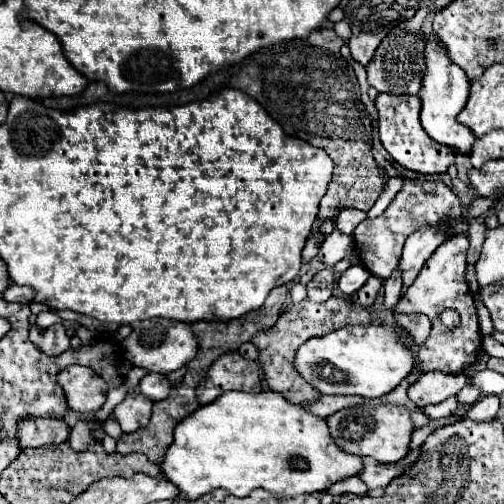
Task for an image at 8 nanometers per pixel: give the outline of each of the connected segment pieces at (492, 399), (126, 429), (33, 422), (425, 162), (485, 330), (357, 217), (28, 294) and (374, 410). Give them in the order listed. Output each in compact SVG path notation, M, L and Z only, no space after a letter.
M484 395L478 403L474 403L470 407L466 417L474 419L474 421L492 421L496 417L496 411L498 411L498 397L496 395Z
M138 387L128 389L124 401L116 405L114 417L120 423L124 433L132 433L144 425L148 425L152 415L152 401L140 393Z
M24 417L18 421L18 439L20 447L44 447L58 445L68 441L70 427L64 419L42 419L42 417Z
M378 93L374 103L380 113L380 125L378 125L380 143L398 165L422 175L438 175L448 171L448 167L454 163L456 151L452 147L438 145L434 139L426 137L426 131L420 125L420 99L416 95Z
M476 302L476 309L479 318L480 330L483 336L492 335L493 323L490 314L482 303Z
M344 209L344 211L340 213L340 217L338 217L338 229L340 229L342 233L352 233L354 227L356 227L358 223L366 221L366 219L368 219L368 215L362 213L362 211L356 211L356 209Z
M10 285L6 291L6 301L16 301L16 303L26 303L30 305L34 301L34 289L30 287L20 287L20 285Z
M354 405L342 411L336 411L328 419L330 433L340 449L360 457L372 457L380 463L398 463L408 455L410 439L414 433L414 423L410 411L398 405Z

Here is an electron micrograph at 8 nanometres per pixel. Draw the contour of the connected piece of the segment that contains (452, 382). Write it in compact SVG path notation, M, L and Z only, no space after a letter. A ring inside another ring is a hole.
M424 373L410 389L408 397L418 407L426 407L430 403L442 403L444 399L455 396L468 383L464 373L455 375L446 373Z

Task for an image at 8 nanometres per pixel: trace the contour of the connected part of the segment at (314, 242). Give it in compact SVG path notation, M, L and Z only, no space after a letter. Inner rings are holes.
M310 237L310 239L308 239L308 243L306 243L306 247L304 247L304 265L310 263L310 261L318 255L320 245L322 245L322 241L318 241L316 237Z

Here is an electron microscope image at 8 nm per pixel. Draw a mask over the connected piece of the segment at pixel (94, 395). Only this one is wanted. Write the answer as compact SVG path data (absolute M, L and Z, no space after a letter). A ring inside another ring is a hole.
M70 365L62 369L58 373L58 385L66 395L68 407L78 413L94 415L106 401L108 383L90 367Z

